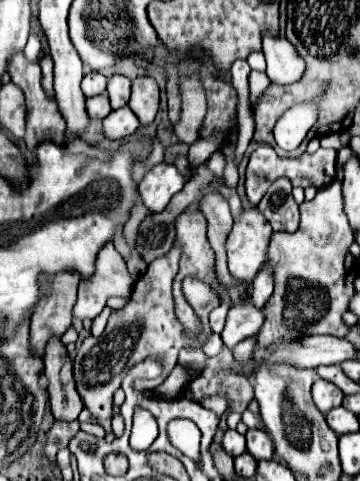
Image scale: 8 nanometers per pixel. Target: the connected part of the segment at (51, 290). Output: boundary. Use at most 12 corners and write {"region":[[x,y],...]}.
{"region":[[80,276],[44,278],[30,342],[36,354],[72,324]]}

